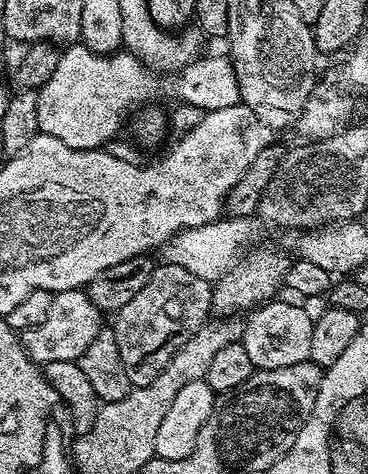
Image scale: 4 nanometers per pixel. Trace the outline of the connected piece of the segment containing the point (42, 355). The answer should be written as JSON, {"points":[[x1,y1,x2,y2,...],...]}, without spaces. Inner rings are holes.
{"points":[[81,288,56,292,53,307,41,326,33,326,21,333,23,348,29,354,34,364,46,366,49,362,78,361,81,354,89,348,89,342,97,338,99,332,104,331,104,313,100,312]]}

